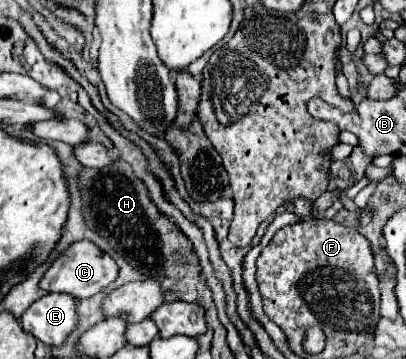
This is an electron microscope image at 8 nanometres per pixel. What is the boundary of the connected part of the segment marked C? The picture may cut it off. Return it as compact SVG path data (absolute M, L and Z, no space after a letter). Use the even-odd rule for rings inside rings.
M80 240L70 244L64 252L58 254L58 258L52 262L52 266L46 270L46 274L40 280L40 288L44 292L66 292L78 300L90 298L98 294L102 288L106 288L114 278L118 276L116 262L104 254L98 246L94 246L88 240Z

